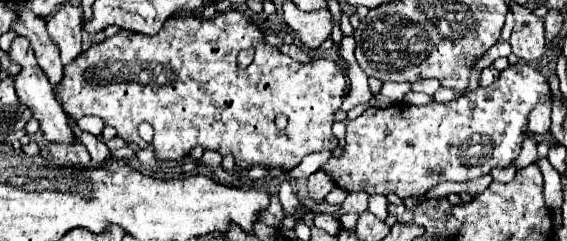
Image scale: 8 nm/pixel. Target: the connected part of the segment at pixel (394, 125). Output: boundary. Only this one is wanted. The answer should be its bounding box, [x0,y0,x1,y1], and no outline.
[322,65,550,199]

